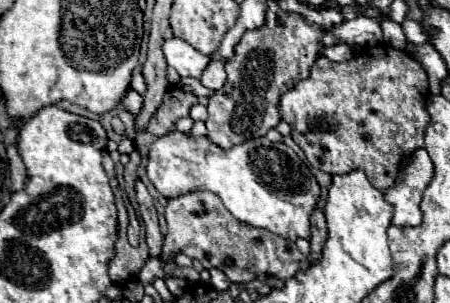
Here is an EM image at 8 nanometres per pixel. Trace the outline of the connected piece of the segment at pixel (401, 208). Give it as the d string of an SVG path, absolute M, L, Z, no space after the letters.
M417 148L409 156L405 156L399 164L399 174L395 180L395 188L383 190L385 202L393 206L393 226L417 226L421 222L419 202L423 190L433 180L433 162L427 150Z

